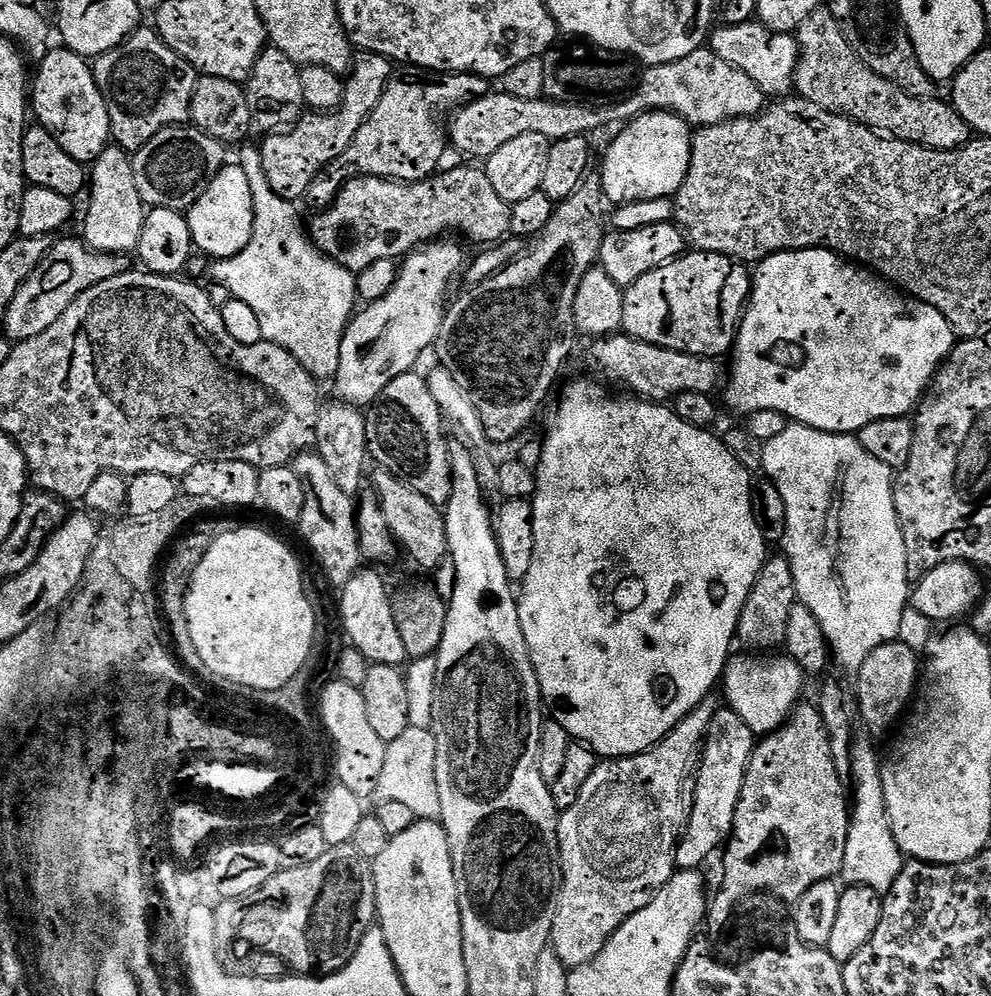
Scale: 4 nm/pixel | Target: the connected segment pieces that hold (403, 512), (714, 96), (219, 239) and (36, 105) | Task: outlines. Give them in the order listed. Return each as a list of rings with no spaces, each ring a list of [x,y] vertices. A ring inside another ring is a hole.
[[[377,471],[377,476],[371,477],[374,494],[380,499],[382,510],[386,513],[386,520],[395,536],[395,541],[401,549],[408,551],[408,556],[420,568],[435,570],[445,563],[448,556],[448,539],[446,538],[446,522],[443,511],[430,498],[422,498],[422,494],[415,492],[398,479],[392,472]]]
[[[705,46],[694,50],[694,54],[686,58],[645,67],[639,73],[636,91],[627,100],[609,104],[607,108],[590,104],[563,104],[547,98],[514,98],[503,90],[492,90],[459,109],[451,117],[450,129],[452,144],[458,151],[468,156],[487,158],[521,134],[542,134],[542,138],[555,142],[562,138],[588,136],[615,120],[627,122],[643,112],[673,112],[690,126],[709,128],[724,124],[727,120],[759,116],[765,107],[766,97],[758,82],[754,82],[750,74],[742,74],[738,66],[730,66],[730,62],[714,54],[711,47]]]
[[[229,163],[217,174],[214,182],[210,182],[206,194],[194,202],[186,215],[192,243],[205,257],[213,261],[229,260],[234,254],[246,250],[254,230],[254,198],[246,170],[240,168],[239,163]]]
[[[63,46],[53,47],[44,60],[39,61],[37,72],[30,84],[30,108],[37,116],[39,127],[45,128],[54,134],[54,138],[78,163],[88,166],[97,160],[110,146],[112,140],[112,127],[110,126],[110,114],[106,110],[106,102],[96,85],[96,79],[92,73],[92,64],[85,57],[79,56],[77,52]]]

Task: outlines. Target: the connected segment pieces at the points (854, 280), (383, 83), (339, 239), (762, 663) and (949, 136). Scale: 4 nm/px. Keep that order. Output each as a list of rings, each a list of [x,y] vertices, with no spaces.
[[[807,248],[797,252],[779,252],[767,256],[765,260],[755,265],[752,276],[752,295],[748,297],[747,305],[740,322],[740,330],[736,334],[736,343],[730,353],[732,360],[732,377],[727,377],[723,389],[724,400],[732,412],[737,412],[742,418],[749,418],[758,411],[778,411],[789,421],[805,424],[814,430],[823,432],[839,432],[841,434],[859,434],[870,422],[878,422],[882,418],[898,418],[908,416],[919,405],[923,395],[928,390],[936,369],[943,364],[944,359],[951,354],[958,337],[952,331],[946,318],[934,306],[924,304],[893,286],[877,273],[853,262],[837,256],[828,248]]]
[[[363,50],[354,56],[354,67],[347,77],[344,86],[344,102],[333,112],[312,112],[301,116],[300,121],[287,130],[276,130],[259,145],[262,158],[262,170],[266,174],[266,182],[282,198],[296,202],[307,197],[310,182],[318,178],[318,174],[334,158],[338,158],[354,142],[354,134],[368,120],[369,114],[378,106],[390,78],[394,75],[393,61],[382,54],[374,54]]]
[[[483,167],[452,168],[449,172],[407,184],[404,180],[386,180],[382,176],[357,176],[344,185],[327,208],[317,211],[310,224],[310,239],[325,256],[338,262],[346,270],[359,274],[366,266],[383,260],[399,261],[413,253],[425,242],[435,242],[447,237],[448,232],[461,232],[468,240],[480,244],[476,246],[495,246],[505,239],[512,230],[512,205],[508,204],[490,186],[490,178]]]
[[[787,654],[736,655],[729,655],[722,677],[722,689],[724,688],[724,696],[728,699],[725,700],[727,707],[733,708],[752,732],[775,732],[787,722],[792,709],[801,703],[800,691],[806,683],[804,671]]]
[[[827,6],[816,8],[814,14],[806,18],[804,25],[798,29],[798,39],[800,61],[796,64],[794,88],[803,99],[813,100],[818,106],[837,116],[849,116],[851,120],[893,140],[904,140],[923,148],[949,152],[963,148],[973,139],[972,128],[947,99],[919,100],[906,94],[886,78],[874,74],[874,70],[870,70],[870,66],[866,66],[862,58],[858,58],[850,42],[846,42],[838,22]]]

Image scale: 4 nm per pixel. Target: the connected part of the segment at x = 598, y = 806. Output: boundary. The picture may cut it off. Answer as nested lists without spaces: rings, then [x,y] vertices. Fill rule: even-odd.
[[[709,698],[697,708],[660,744],[648,752],[608,758],[597,763],[594,774],[582,786],[582,794],[574,806],[559,813],[560,825],[556,833],[560,843],[560,897],[556,903],[554,926],[550,946],[568,970],[590,962],[606,946],[608,939],[642,906],[650,902],[666,886],[666,882],[677,871],[676,846],[686,824],[686,796],[684,779],[693,771],[701,755],[708,734],[708,727],[718,707],[717,701]]]

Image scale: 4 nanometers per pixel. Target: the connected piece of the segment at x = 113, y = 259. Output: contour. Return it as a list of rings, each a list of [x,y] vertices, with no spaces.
[[[83,239],[60,240],[49,247],[40,265],[22,282],[18,294],[14,294],[14,302],[10,302],[10,310],[6,310],[6,318],[2,322],[3,335],[13,342],[38,338],[42,330],[50,330],[62,314],[86,290],[98,286],[98,282],[106,282],[110,278],[118,278],[129,271],[129,257],[114,252],[96,252],[88,247]]]

